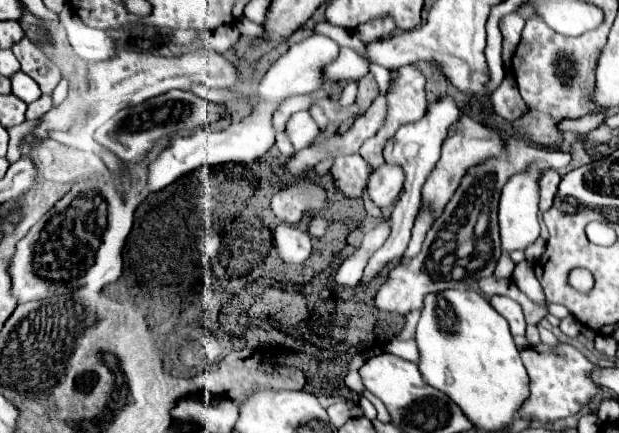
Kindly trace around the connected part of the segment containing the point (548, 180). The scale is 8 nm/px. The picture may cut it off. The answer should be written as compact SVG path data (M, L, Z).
M547 170L541 178L541 200L539 200L539 212L545 212L553 204L553 196L557 192L557 186L561 182L561 176L557 170Z

